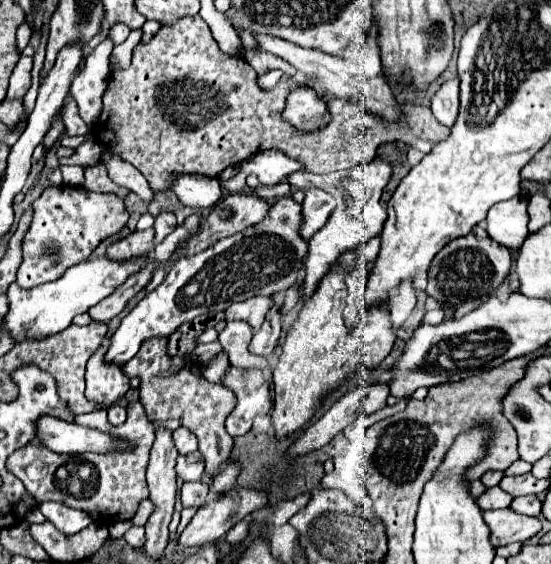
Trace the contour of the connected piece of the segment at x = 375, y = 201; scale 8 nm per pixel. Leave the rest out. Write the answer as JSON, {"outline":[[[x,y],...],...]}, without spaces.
{"outline":[[[374,157],[370,163],[364,163],[364,165],[346,169],[346,171],[323,175],[298,171],[298,173],[292,173],[286,177],[286,181],[298,189],[304,189],[304,187],[324,188],[336,199],[336,209],[334,209],[332,217],[328,219],[328,225],[324,229],[320,229],[320,233],[316,233],[316,237],[312,237],[308,261],[306,261],[306,277],[302,283],[302,297],[314,293],[318,281],[322,279],[326,269],[330,269],[332,261],[336,261],[336,257],[340,253],[344,253],[352,247],[358,247],[358,245],[366,243],[368,239],[372,239],[374,235],[382,233],[386,209],[380,205],[380,195],[382,195],[386,183],[390,181],[390,175],[392,175],[390,161],[386,161],[382,157]]]}

